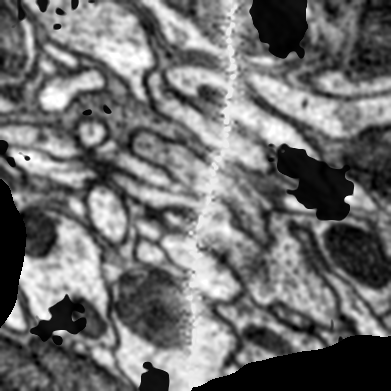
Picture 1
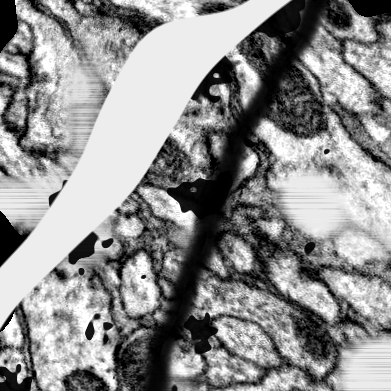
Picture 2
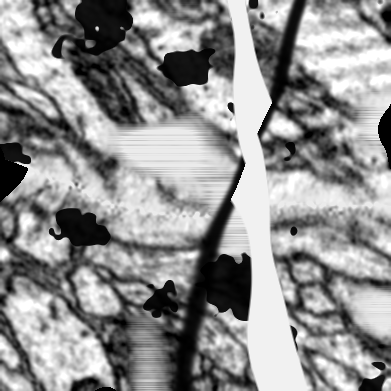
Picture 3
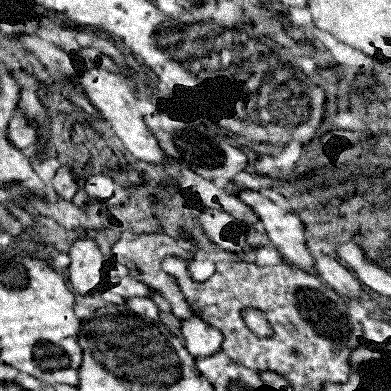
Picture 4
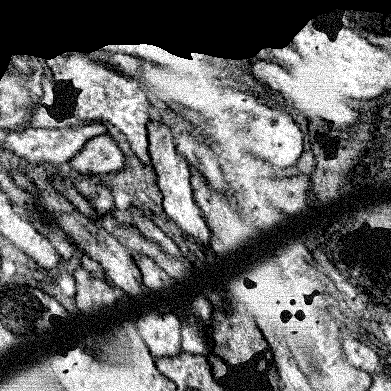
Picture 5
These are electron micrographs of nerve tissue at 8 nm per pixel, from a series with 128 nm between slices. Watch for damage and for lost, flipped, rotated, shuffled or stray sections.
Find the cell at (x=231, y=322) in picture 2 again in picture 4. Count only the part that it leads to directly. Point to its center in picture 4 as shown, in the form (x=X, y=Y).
(x=256, y=320)

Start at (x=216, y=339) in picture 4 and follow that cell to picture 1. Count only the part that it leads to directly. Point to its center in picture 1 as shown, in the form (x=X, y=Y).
(x=221, y=285)

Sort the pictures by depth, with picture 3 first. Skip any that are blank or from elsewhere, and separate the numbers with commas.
3, 2, 4, 1, 5

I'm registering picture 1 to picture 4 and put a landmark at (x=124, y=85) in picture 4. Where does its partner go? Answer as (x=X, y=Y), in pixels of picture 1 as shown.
(x=141, y=51)

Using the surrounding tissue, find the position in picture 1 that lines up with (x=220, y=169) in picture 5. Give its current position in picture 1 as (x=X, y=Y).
(x=212, y=64)

